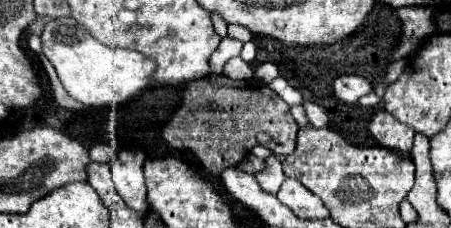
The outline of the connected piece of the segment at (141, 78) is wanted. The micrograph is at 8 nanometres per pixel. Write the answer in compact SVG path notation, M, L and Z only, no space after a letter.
M58 17L46 23L42 31L42 51L54 65L68 95L84 107L104 107L136 97L150 85L150 75L156 69L152 59L146 59L138 51L108 47L96 41L72 17Z

